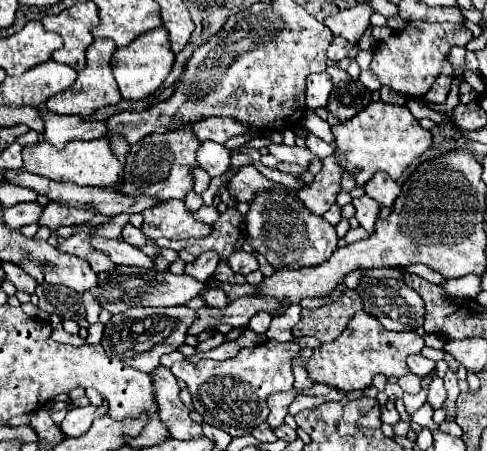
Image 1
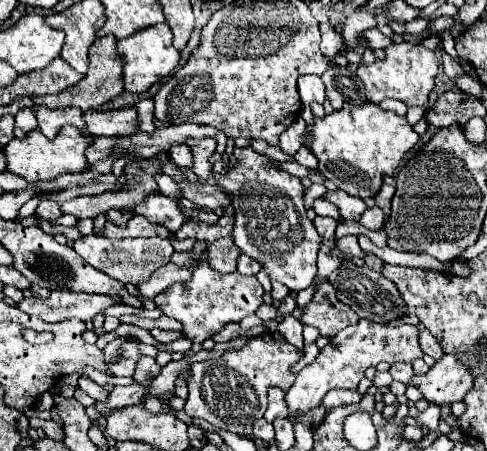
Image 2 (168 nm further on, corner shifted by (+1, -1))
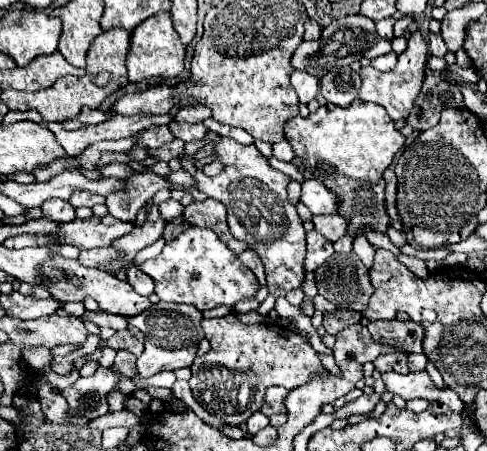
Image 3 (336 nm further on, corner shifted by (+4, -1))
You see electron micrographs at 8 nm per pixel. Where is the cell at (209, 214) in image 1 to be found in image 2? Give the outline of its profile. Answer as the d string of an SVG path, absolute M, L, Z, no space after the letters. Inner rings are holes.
M164 194L148 196L148 200L142 202L140 206L136 206L134 212L146 216L150 222L166 226L172 232L176 232L178 228L182 228L182 224L186 224L186 220L192 218L192 216L186 216L182 212L182 208L178 206L178 202L166 198Z

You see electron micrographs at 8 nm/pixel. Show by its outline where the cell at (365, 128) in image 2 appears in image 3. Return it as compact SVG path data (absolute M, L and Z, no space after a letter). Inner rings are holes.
M353 100L347 108L325 104L307 118L291 118L283 132L295 156L303 158L305 172L321 180L339 198L337 214L347 220L349 236L365 234L361 224L371 224L375 232L387 232L391 218L385 208L385 180L379 180L379 176L405 144L405 136L393 126L393 120L379 104L361 100Z

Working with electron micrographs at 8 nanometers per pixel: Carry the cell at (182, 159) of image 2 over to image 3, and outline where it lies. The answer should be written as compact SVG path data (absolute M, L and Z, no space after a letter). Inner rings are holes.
M151 126L137 136L137 144L145 144L147 148L161 148L169 140L173 140L173 136L167 126Z

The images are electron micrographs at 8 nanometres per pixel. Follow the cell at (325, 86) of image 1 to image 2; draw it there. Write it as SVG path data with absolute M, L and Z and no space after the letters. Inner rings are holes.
M310 74L300 76L298 90L300 90L302 104L306 104L306 106L310 106L312 102L318 102L318 104L326 102L326 86L320 76L310 76Z

